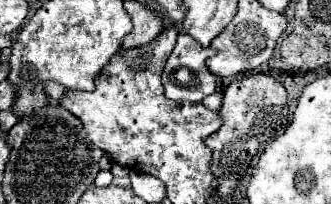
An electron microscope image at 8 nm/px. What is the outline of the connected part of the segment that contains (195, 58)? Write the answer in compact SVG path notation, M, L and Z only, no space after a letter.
M179 32L177 44L175 44L175 48L171 52L171 58L165 64L163 74L161 74L161 82L163 82L163 88L165 88L165 96L169 100L175 100L175 102L183 102L183 100L201 102L207 94L213 94L215 92L215 86L217 86L217 78L211 76L209 70L207 70L207 66L205 66L205 60L211 54L215 54L215 50L203 48L189 34Z

